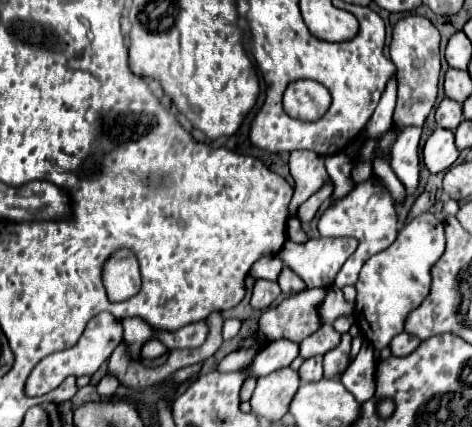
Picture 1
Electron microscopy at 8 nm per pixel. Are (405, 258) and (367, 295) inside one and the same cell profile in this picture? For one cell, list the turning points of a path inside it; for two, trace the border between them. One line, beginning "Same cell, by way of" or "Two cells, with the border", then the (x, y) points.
Same cell, by way of (384, 290), (367, 293)

